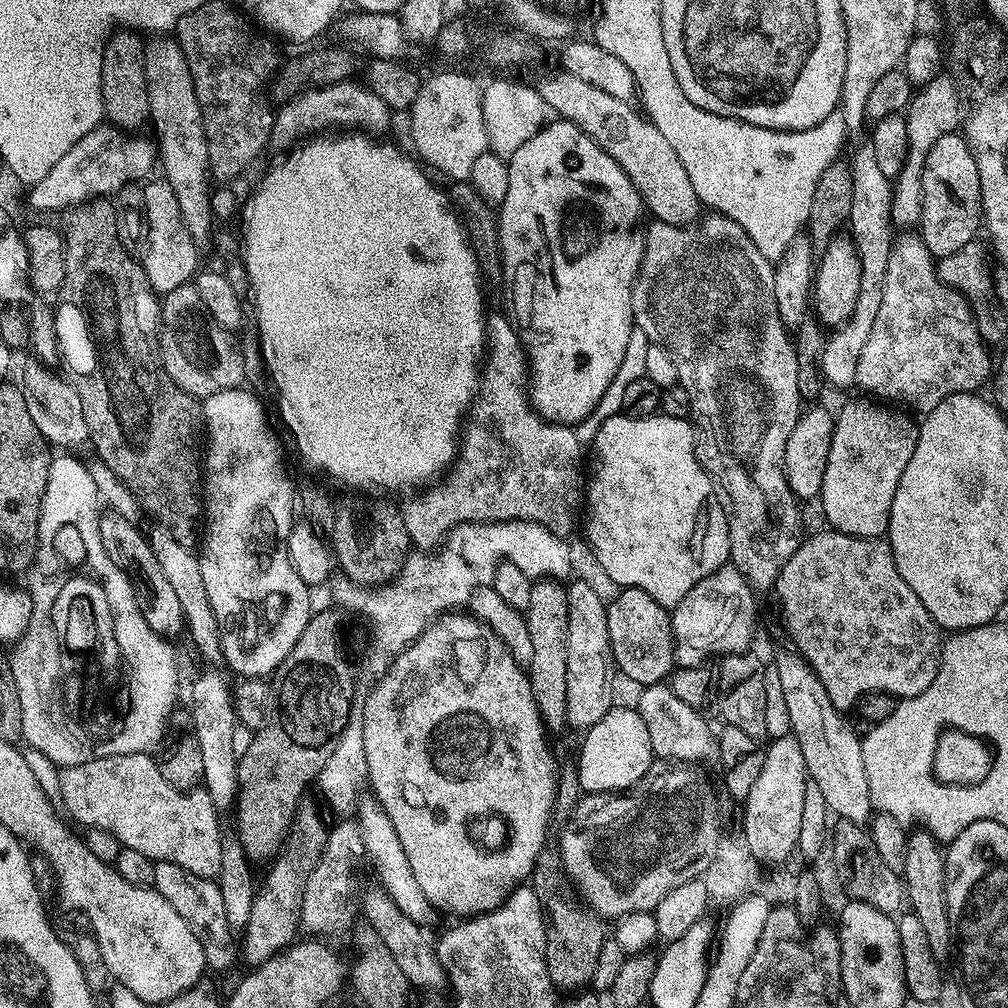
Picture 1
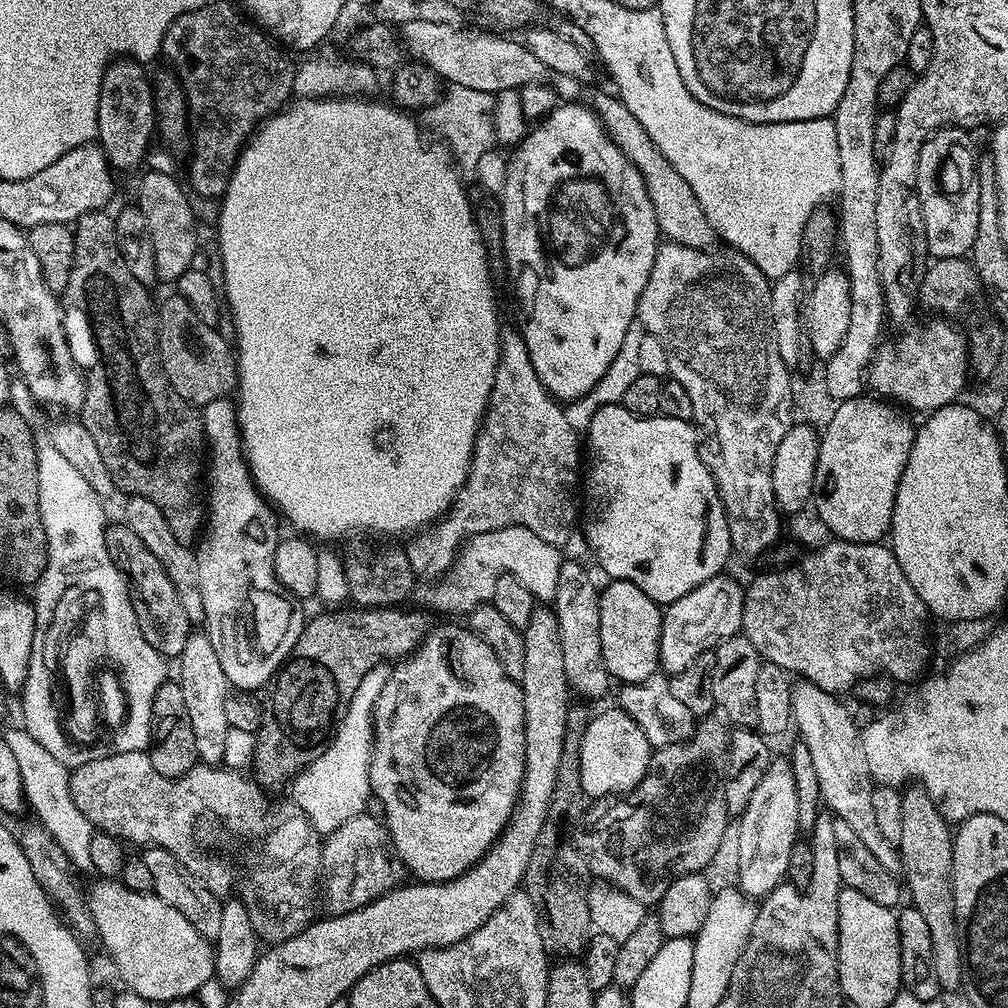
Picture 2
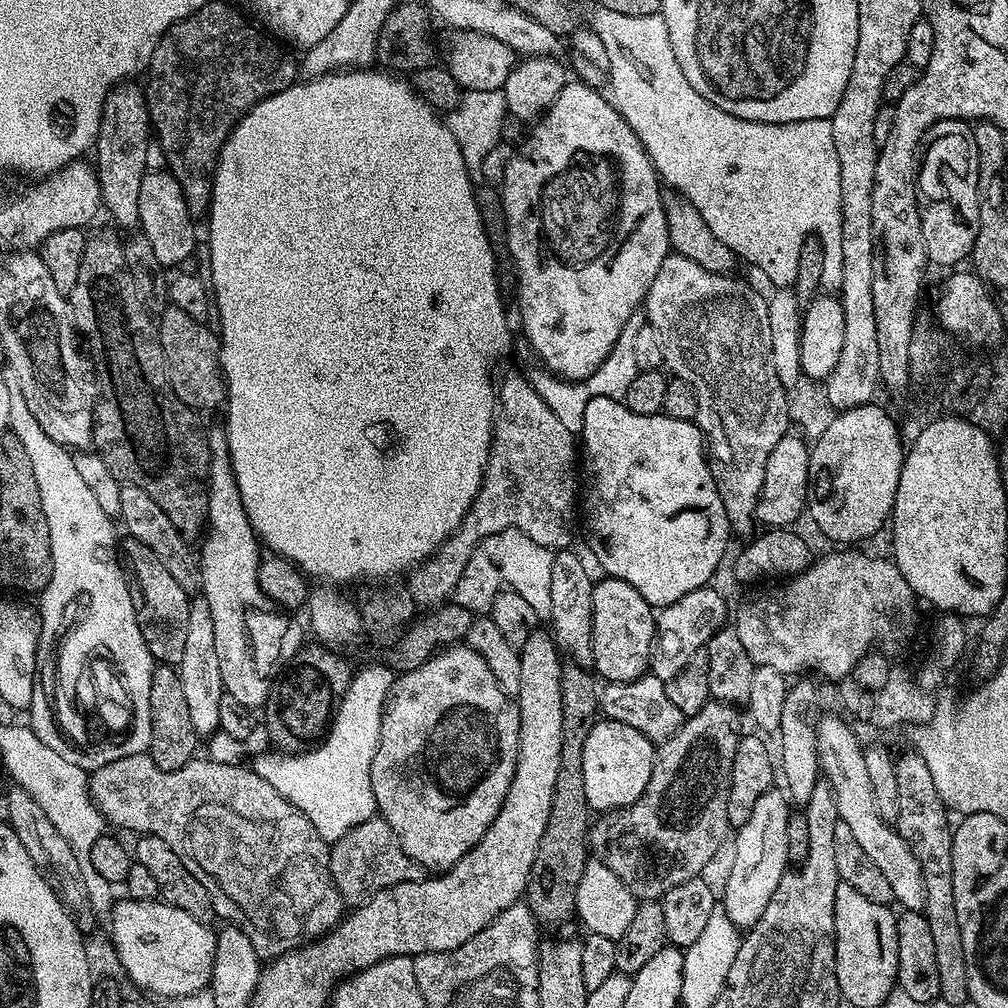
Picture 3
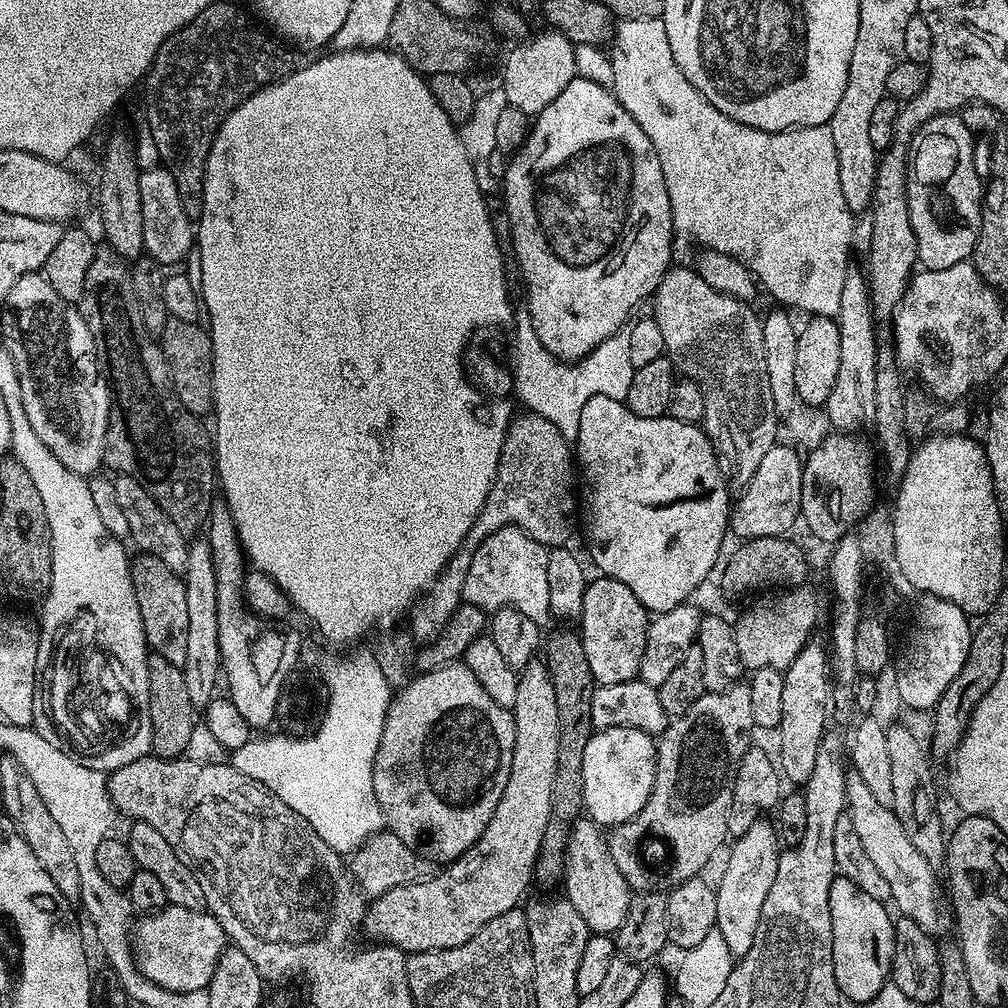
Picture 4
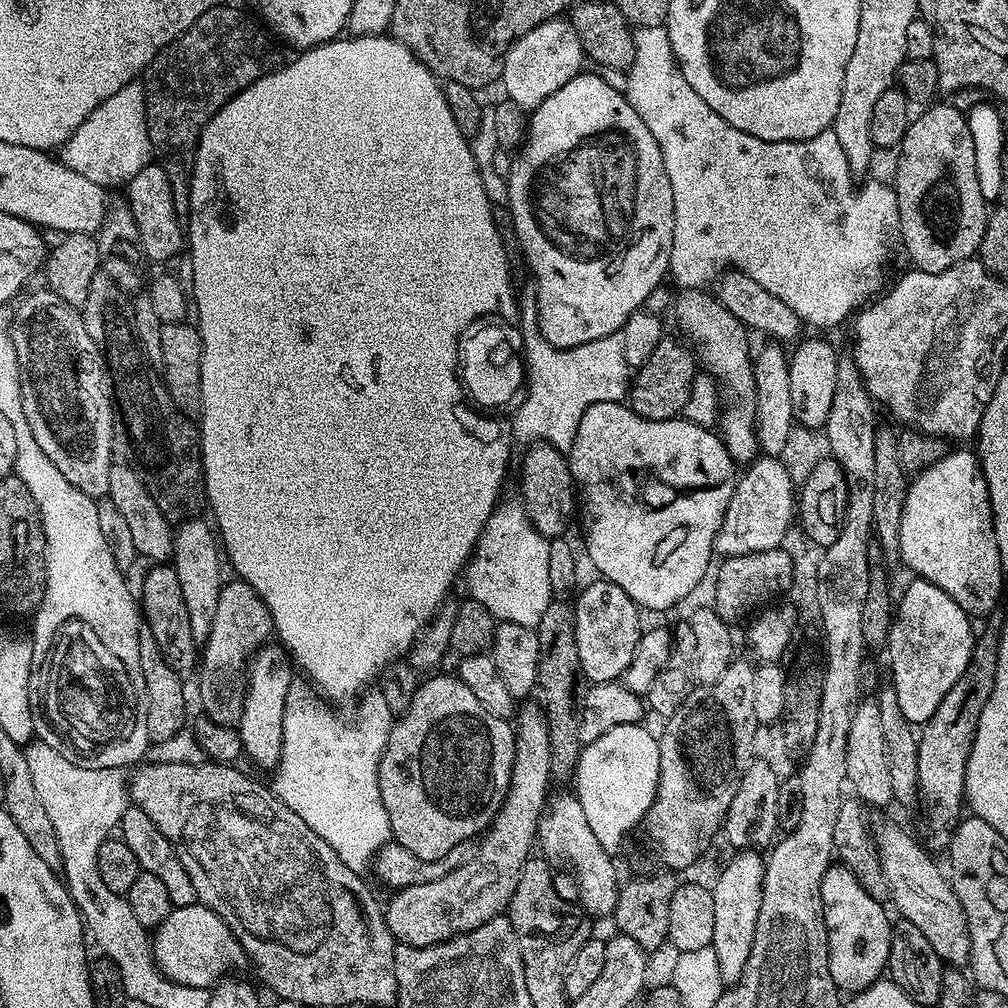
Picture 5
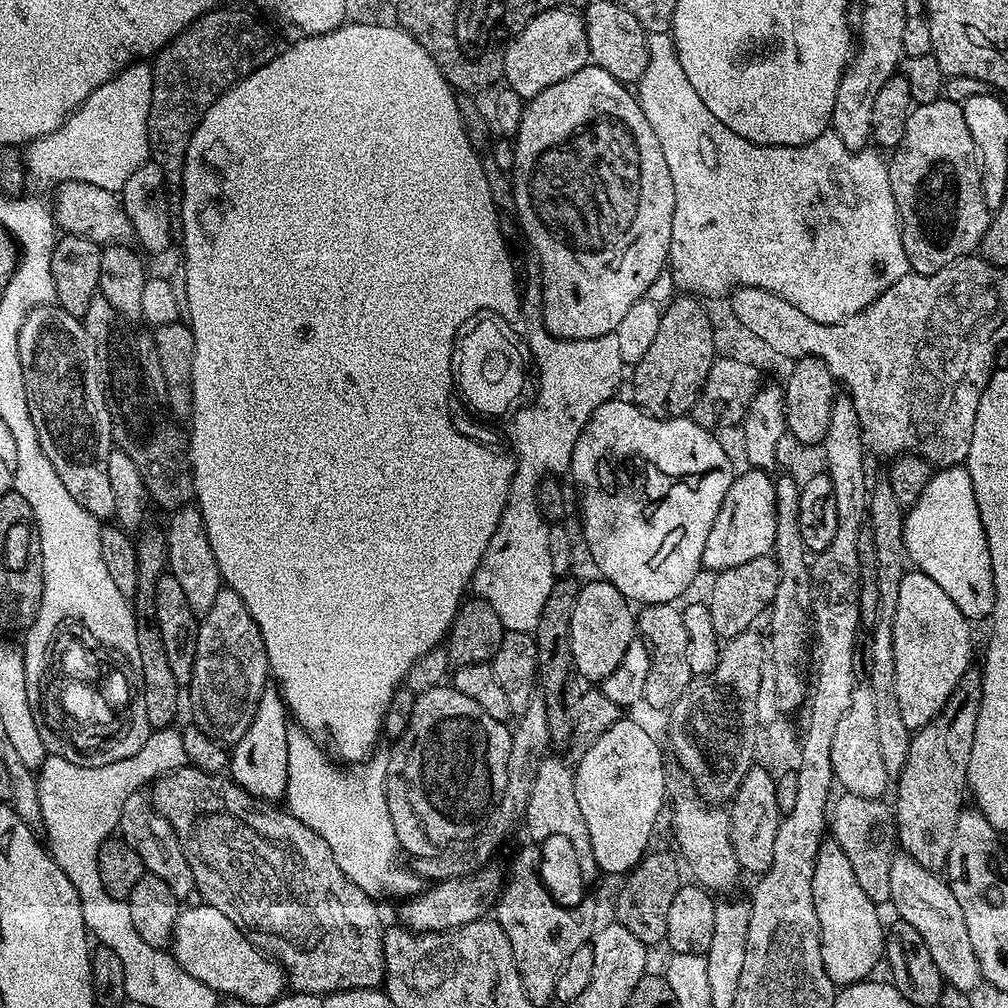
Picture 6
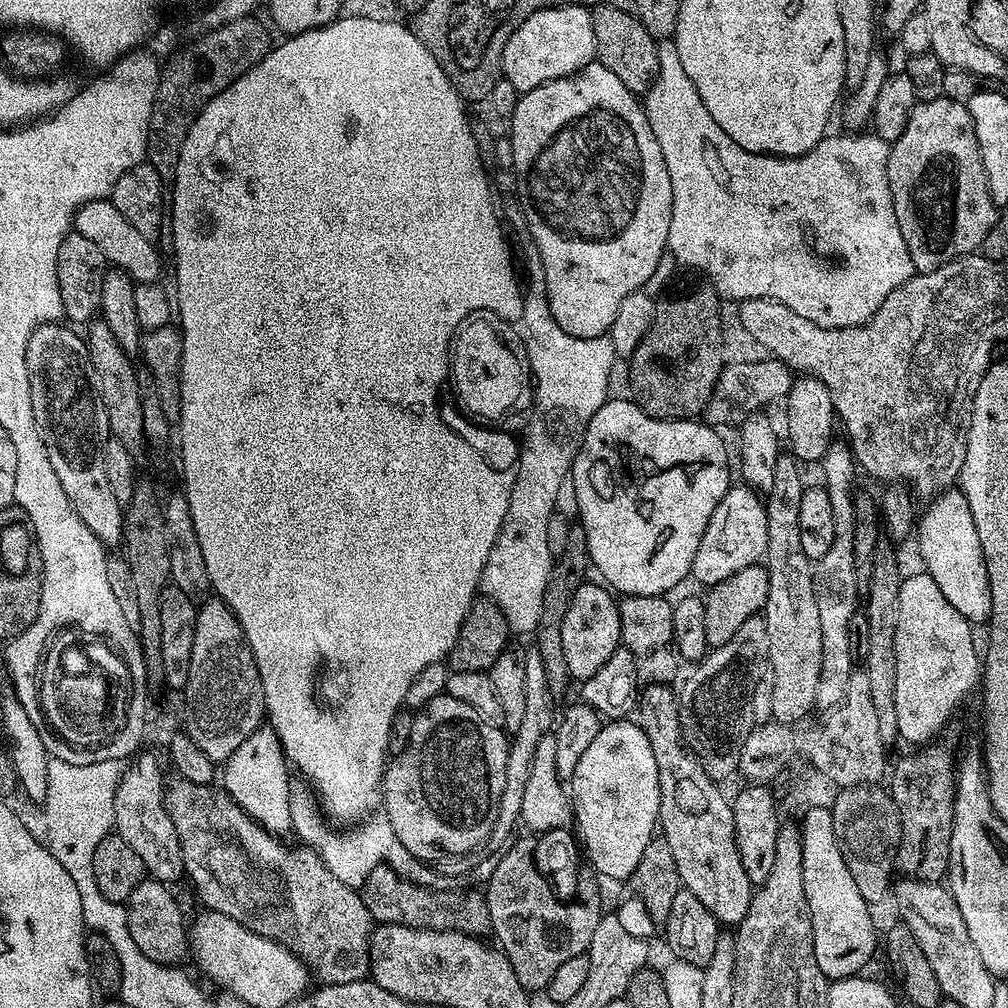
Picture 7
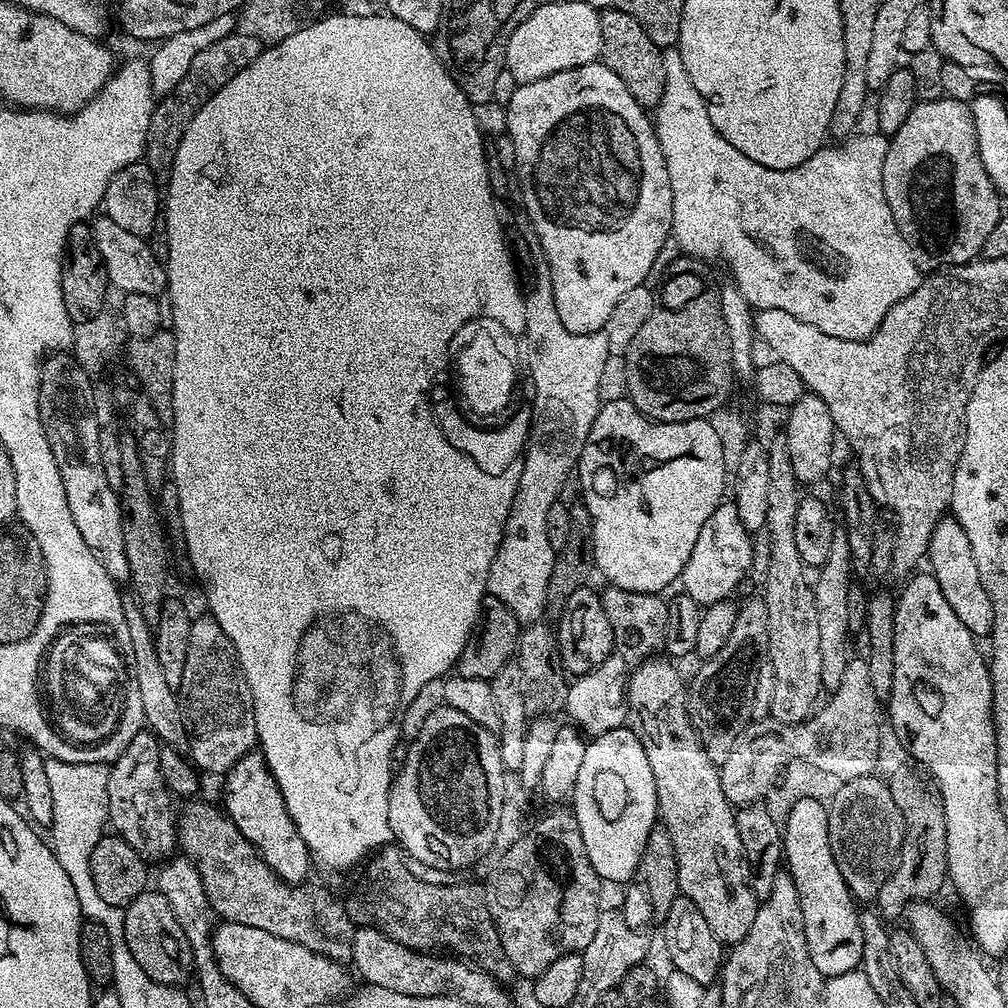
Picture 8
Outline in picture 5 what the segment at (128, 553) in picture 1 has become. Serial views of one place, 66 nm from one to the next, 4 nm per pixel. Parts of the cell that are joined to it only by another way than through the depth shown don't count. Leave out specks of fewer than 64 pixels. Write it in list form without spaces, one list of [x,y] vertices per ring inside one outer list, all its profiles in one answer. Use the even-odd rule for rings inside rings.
[[[156,562],[151,567],[140,584],[140,592],[138,588],[142,620],[162,649],[162,658],[170,662],[170,670],[174,670],[174,674],[178,674],[181,678],[188,678],[188,675],[191,672],[193,675],[198,668],[198,644],[192,640],[189,612],[186,610],[185,599],[182,598],[178,574],[168,562]]]

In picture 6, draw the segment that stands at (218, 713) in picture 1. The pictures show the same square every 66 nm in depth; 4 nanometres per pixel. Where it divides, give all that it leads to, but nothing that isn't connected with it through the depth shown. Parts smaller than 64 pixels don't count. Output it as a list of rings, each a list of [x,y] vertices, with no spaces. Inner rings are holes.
[[[184,505],[171,513],[171,520],[166,524],[168,562],[167,567],[171,576],[177,579],[185,592],[189,605],[197,616],[204,615],[210,610],[218,590],[224,586],[220,571],[214,561],[213,550],[206,536],[205,522],[195,505]]]

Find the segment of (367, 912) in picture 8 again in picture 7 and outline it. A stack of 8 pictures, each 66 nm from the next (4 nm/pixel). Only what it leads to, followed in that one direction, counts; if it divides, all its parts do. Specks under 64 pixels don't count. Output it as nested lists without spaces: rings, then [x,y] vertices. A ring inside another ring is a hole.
[[[388,865],[375,867],[364,880],[360,893],[363,904],[375,923],[464,932],[475,936],[485,935],[491,929],[489,906],[481,891],[468,890],[464,894],[459,890],[434,892],[430,888],[410,883]]]

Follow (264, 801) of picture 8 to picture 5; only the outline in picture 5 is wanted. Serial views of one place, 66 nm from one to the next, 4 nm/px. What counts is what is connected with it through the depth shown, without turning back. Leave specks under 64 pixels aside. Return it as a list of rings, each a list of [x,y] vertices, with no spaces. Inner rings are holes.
[[[267,648],[253,656],[246,669],[248,691],[244,693],[244,709],[240,715],[238,731],[243,755],[249,756],[260,768],[275,769],[279,765],[282,748],[284,701],[287,700],[289,691],[293,687],[294,668],[283,651],[275,652],[274,649]]]

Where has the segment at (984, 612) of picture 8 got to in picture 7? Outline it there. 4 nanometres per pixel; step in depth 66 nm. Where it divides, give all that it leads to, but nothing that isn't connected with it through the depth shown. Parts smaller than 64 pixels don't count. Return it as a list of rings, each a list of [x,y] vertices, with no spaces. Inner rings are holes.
[[[945,490],[931,501],[932,504],[919,517],[920,523],[920,554],[924,560],[923,571],[927,572],[934,582],[938,582],[938,590],[946,597],[946,602],[962,614],[969,624],[987,625],[992,618],[992,599],[990,598],[990,576],[986,574],[986,560],[982,554],[982,542],[978,542],[978,530],[974,527],[974,514],[970,514],[970,506],[966,502],[964,493],[959,490]]]

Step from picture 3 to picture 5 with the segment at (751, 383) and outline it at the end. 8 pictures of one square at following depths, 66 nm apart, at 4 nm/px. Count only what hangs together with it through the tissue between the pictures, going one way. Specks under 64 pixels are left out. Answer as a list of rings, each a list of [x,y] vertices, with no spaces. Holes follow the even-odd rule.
[[[690,288],[681,291],[676,300],[676,324],[680,327],[679,335],[690,345],[699,367],[707,375],[715,378],[722,389],[722,411],[718,421],[718,432],[722,437],[726,450],[732,455],[737,465],[744,466],[757,459],[756,442],[756,369],[754,367],[754,348],[748,345],[749,329],[736,318],[724,303],[711,291]]]

